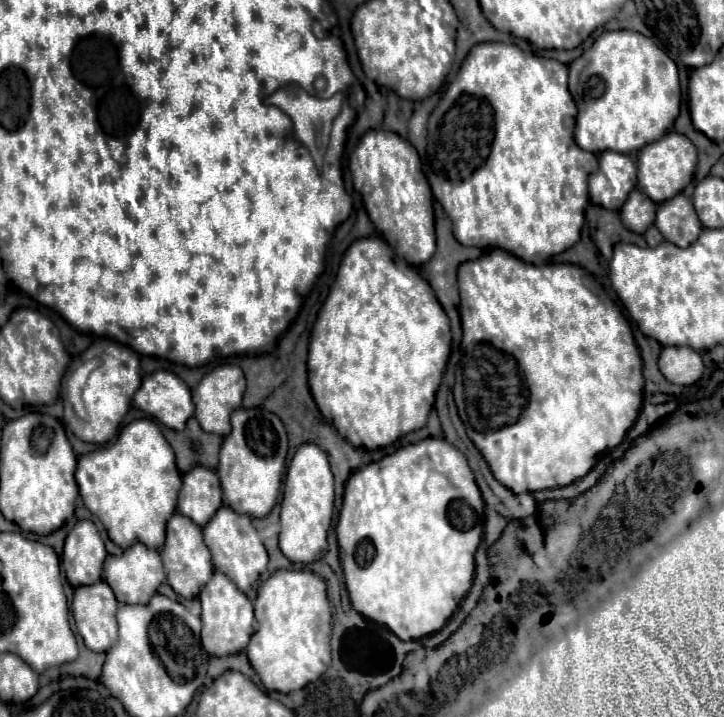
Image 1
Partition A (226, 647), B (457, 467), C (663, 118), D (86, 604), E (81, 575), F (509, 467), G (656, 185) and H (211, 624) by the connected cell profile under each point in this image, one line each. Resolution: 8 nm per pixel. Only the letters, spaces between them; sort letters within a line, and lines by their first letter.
A H
B
C
D
E
F
G

